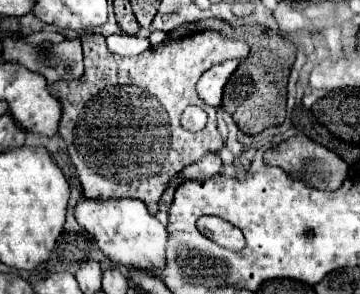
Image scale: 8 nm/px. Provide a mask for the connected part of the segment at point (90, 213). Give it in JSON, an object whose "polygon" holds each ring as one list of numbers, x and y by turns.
{"polygon":[[81,197,75,205,75,219,77,223,91,233,99,249,115,263,137,267,151,271,157,275,163,269,163,253,167,247,167,231,165,227,153,217,141,199,87,199]]}

